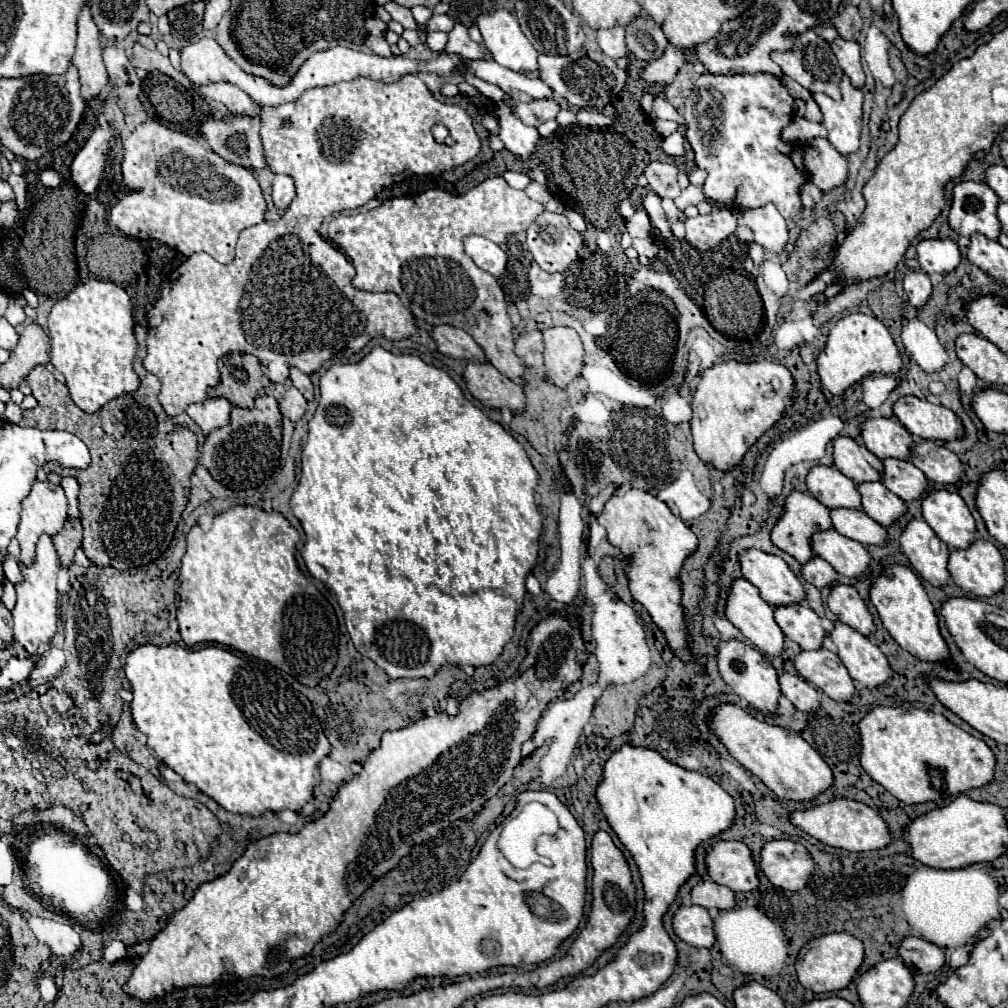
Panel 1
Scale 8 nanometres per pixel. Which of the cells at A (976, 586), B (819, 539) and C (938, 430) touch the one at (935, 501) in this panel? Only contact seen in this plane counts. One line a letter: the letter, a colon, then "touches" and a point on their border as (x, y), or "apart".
A: touches (964, 548)
B: apart
C: apart

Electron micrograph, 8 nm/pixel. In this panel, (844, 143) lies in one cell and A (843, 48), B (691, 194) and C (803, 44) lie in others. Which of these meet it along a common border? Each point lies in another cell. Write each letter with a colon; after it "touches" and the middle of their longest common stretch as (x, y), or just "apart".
A: touches (852, 82)
B: apart
C: touches (830, 96)

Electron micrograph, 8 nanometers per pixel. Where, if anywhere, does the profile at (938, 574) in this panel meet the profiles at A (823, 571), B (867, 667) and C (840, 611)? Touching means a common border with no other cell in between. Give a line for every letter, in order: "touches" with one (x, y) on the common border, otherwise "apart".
A: apart
B: apart
C: apart

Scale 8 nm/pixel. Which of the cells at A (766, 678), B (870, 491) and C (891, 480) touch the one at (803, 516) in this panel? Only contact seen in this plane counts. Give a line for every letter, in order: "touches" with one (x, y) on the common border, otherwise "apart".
A: apart
B: apart
C: apart

